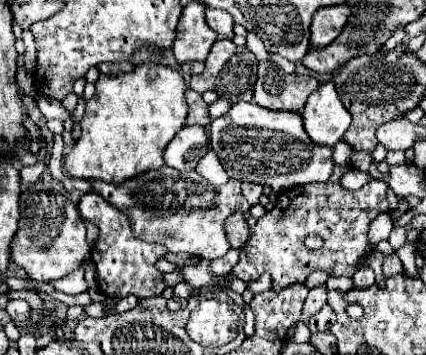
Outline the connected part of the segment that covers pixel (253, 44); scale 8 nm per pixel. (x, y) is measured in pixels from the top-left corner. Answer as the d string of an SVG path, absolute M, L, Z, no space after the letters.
M249 32L247 34L246 47L255 55L258 61L267 61L269 59L269 53L255 32Z

